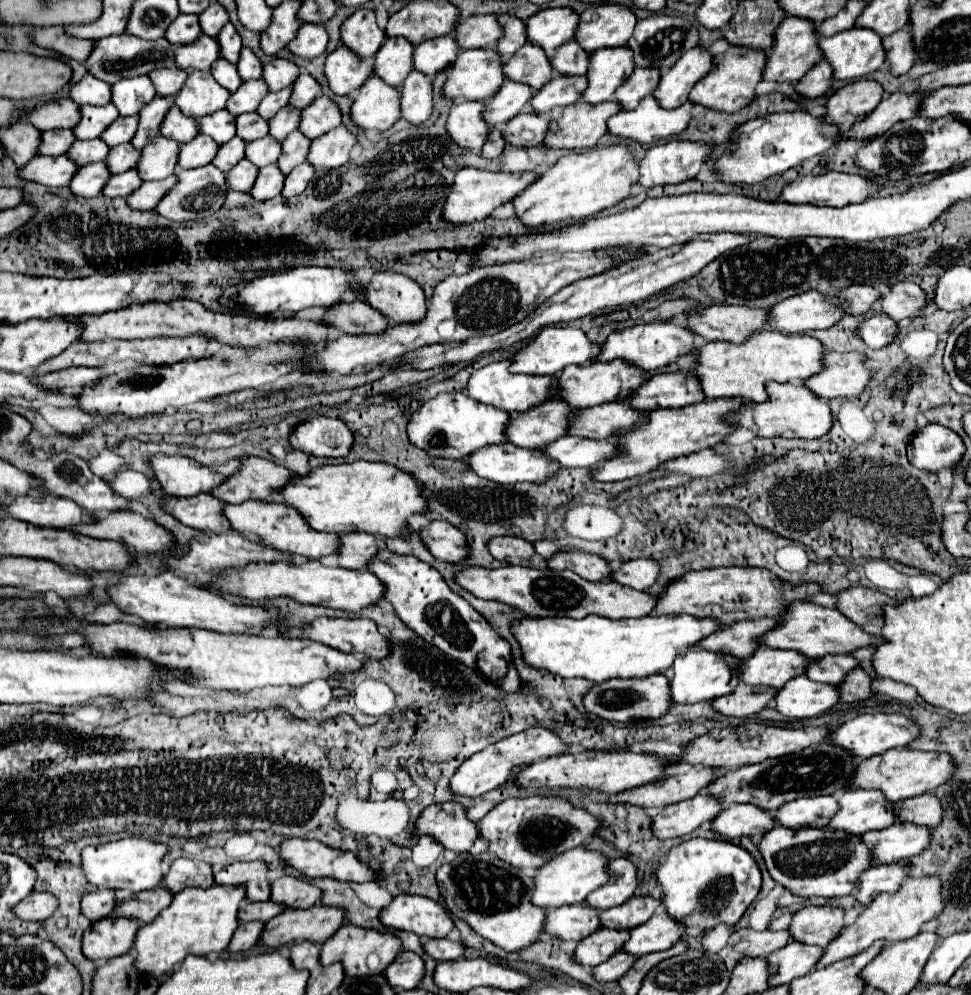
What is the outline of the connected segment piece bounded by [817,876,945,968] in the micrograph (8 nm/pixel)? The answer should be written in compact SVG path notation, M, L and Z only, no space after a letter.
M925 876L925 878L907 878L901 884L901 890L893 894L879 894L873 898L869 906L857 916L857 920L843 928L835 940L825 948L821 960L817 962L817 968L825 968L837 960L851 958L863 950L867 950L875 940L885 940L885 942L899 942L913 938L921 932L921 926L937 916L943 910L943 896L941 896L941 880L937 876Z

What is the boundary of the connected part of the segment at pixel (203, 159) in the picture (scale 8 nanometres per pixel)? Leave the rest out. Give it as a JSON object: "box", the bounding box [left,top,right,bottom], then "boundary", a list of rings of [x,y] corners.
{"box":[177,134,217,168],"boundary":[[[197,134],[191,142],[181,146],[179,152],[179,160],[177,164],[181,168],[199,168],[205,164],[211,164],[213,156],[217,154],[217,144],[213,144],[213,140],[209,140],[209,136],[205,134]]]}

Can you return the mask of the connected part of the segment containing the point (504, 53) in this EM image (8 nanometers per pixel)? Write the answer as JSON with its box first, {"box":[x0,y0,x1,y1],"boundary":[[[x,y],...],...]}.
{"box":[495,14,525,60],"boundary":[[[503,14],[499,16],[499,24],[503,28],[503,36],[497,42],[495,50],[503,60],[507,60],[525,44],[525,22],[519,20],[517,16]]]}

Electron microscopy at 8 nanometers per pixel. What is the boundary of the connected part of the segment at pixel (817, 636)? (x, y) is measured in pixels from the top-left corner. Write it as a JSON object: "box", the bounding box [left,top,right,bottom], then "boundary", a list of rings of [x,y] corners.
{"box":[761,602,885,658],"boundary":[[[793,602],[787,608],[787,612],[779,618],[779,624],[771,632],[761,636],[763,646],[795,650],[809,658],[821,658],[827,654],[851,654],[859,648],[879,646],[883,642],[885,642],[885,638],[873,636],[873,634],[865,632],[863,628],[857,628],[857,624],[853,624],[849,618],[845,618],[837,608],[823,608],[823,606],[817,606],[811,602]]]}

